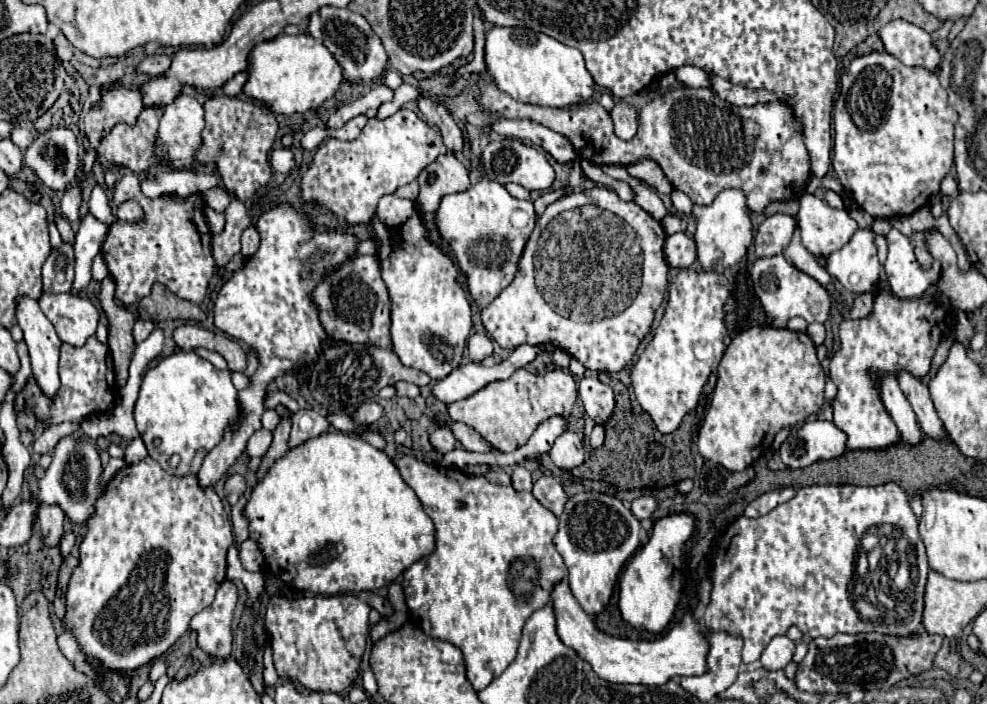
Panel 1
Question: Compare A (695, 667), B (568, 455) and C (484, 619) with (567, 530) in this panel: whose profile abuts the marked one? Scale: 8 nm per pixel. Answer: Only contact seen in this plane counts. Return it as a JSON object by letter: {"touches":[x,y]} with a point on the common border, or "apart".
{"A":{"touches":[577,600]},"B":"apart","C":{"touches":[558,551]}}

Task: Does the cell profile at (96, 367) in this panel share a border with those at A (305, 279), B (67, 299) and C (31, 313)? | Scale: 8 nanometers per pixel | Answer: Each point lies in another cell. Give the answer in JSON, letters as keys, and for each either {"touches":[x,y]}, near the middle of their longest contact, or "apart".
{"A":"apart","B":{"touches":[78,346]},"C":{"touches":[58,376]}}

